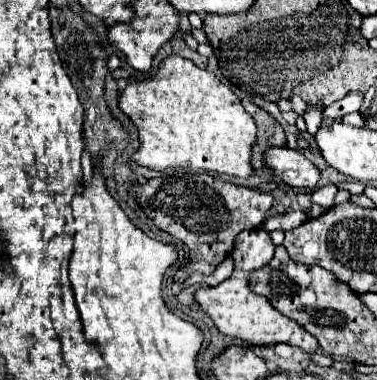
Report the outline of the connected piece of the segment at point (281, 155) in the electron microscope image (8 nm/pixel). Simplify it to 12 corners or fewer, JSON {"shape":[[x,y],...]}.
{"shape":[[270,148],[266,164],[294,188],[314,188],[320,170],[302,152]]}

